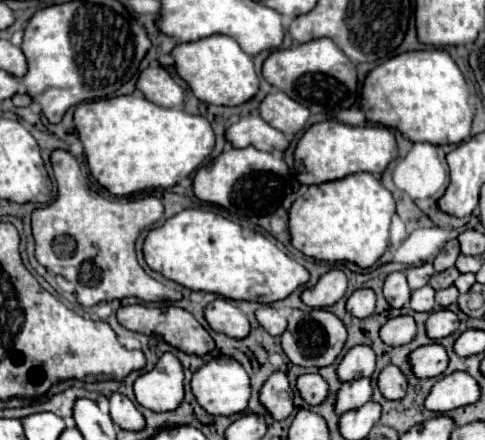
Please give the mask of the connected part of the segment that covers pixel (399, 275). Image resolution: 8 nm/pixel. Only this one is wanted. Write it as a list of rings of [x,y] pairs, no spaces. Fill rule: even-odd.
[[[392,272],[386,282],[384,282],[384,296],[388,300],[390,306],[394,308],[402,308],[402,306],[408,306],[408,300],[410,300],[410,288],[408,288],[408,282],[406,282],[406,274],[404,272]]]

